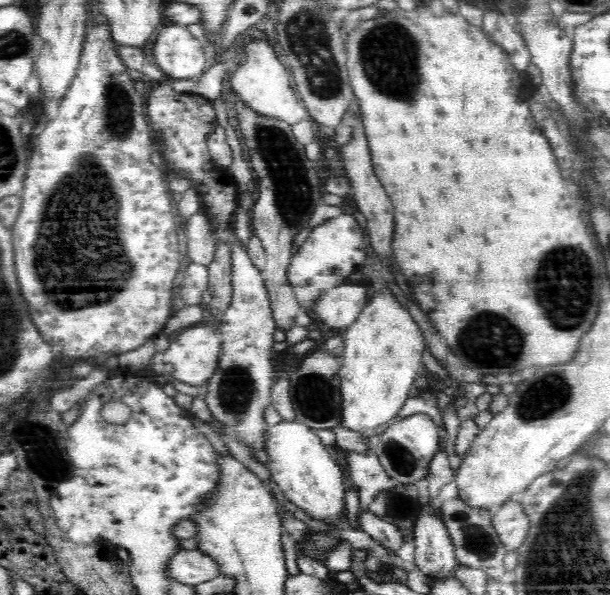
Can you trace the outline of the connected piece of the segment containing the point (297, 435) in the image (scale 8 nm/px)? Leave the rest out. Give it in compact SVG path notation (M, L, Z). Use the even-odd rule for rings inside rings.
M297 419L284 421L270 427L267 433L266 454L270 459L272 479L282 490L284 497L294 503L312 519L336 522L342 518L344 489L347 485L342 469L326 451L326 447L316 436L316 430L302 424Z

